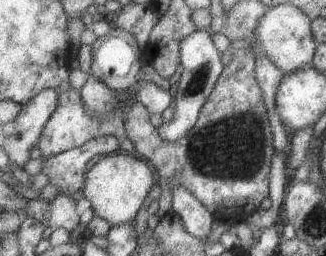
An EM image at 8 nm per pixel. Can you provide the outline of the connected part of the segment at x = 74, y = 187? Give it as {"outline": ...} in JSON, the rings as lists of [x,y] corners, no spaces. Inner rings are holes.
{"outline":[[[111,135],[101,136],[63,154],[46,157],[42,172],[49,176],[50,183],[57,186],[61,193],[67,196],[77,194],[79,198],[88,180],[87,164],[97,156],[103,158],[114,154],[113,152],[119,153],[120,150],[119,138]]]}

